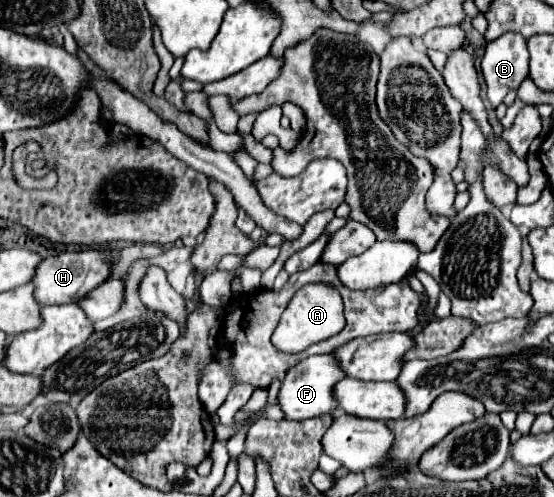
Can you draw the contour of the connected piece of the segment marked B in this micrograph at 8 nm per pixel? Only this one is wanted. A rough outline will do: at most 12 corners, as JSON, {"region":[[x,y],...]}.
{"region":[[520,34],[486,46],[480,62],[486,98],[496,108],[528,78]]}

